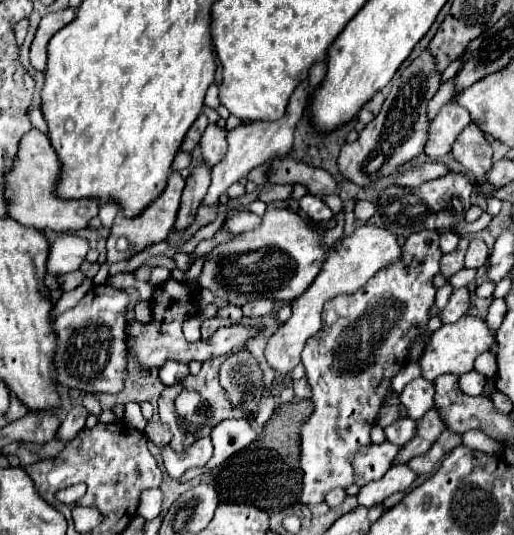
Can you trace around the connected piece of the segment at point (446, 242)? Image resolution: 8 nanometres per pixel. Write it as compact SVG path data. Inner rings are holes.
M445 231L445 233L441 233L441 243L439 243L439 247L441 247L441 251L443 253L453 253L455 249L457 249L457 245L459 245L459 235L457 233L453 233L453 231Z

